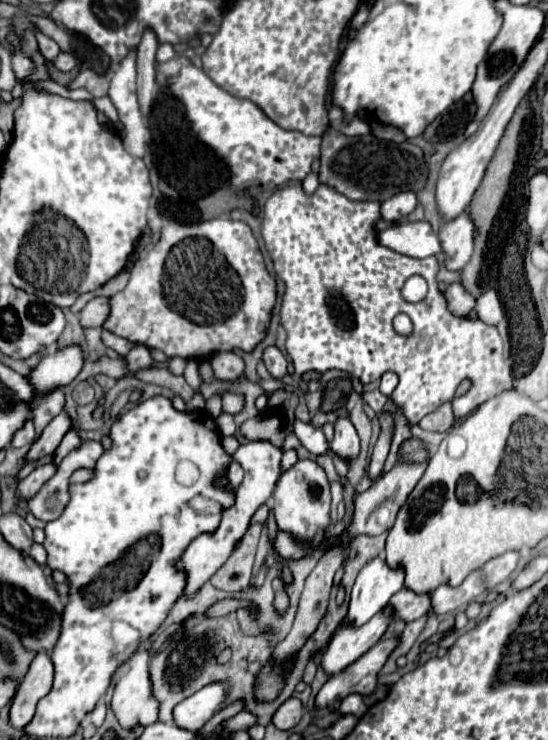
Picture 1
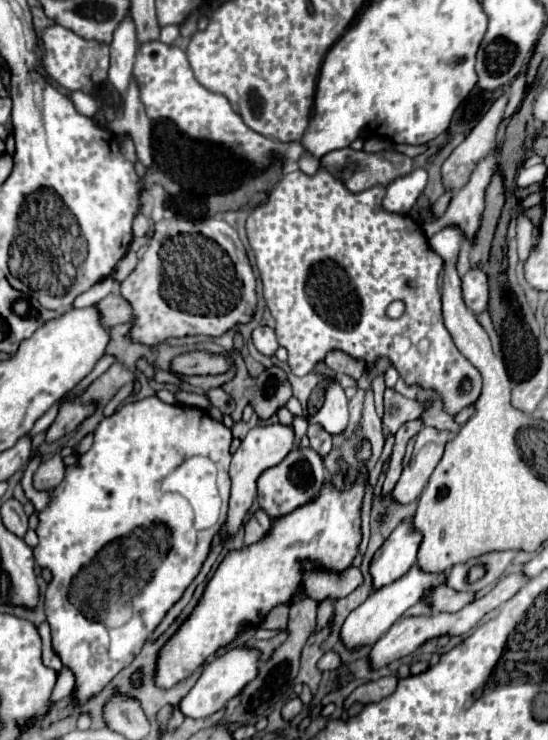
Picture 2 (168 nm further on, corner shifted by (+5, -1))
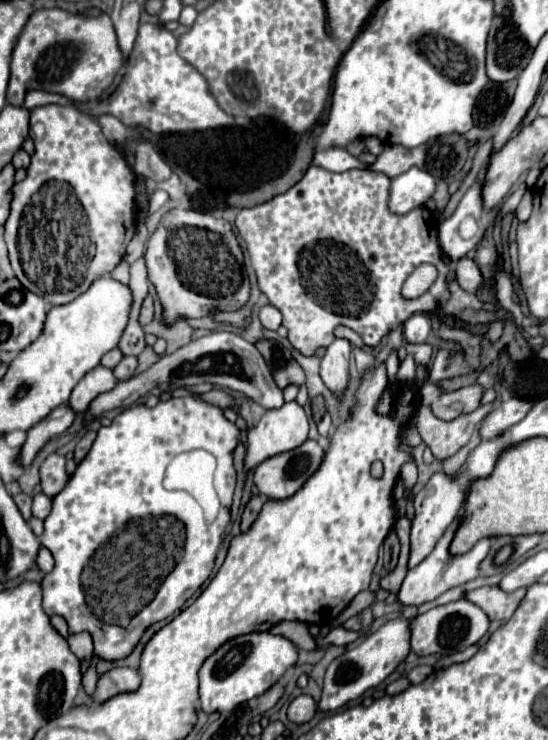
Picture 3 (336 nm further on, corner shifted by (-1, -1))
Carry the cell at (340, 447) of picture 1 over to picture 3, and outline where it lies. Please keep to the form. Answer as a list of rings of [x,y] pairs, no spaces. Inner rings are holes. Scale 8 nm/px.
[[[334,339],[334,343],[326,349],[326,355],[322,357],[322,367],[320,367],[322,381],[336,397],[342,397],[348,387],[350,351],[352,347],[346,339]]]

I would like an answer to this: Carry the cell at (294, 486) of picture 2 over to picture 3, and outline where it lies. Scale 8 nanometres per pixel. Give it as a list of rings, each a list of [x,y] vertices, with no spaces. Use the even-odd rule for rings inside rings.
[[[304,441],[300,447],[286,451],[282,455],[270,457],[264,463],[260,463],[254,469],[254,485],[258,487],[260,495],[264,499],[274,499],[274,501],[282,501],[292,497],[294,493],[298,493],[302,489],[302,485],[308,481],[308,477],[312,477],[316,473],[316,469],[320,469],[324,461],[324,449],[318,441]]]

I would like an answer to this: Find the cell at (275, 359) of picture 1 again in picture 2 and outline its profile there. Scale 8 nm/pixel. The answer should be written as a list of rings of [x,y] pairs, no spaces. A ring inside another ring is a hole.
[[[260,325],[252,331],[252,341],[256,345],[256,349],[268,357],[272,357],[278,349],[278,341],[276,341],[276,335],[274,335],[274,329],[272,327],[266,327],[266,325]]]

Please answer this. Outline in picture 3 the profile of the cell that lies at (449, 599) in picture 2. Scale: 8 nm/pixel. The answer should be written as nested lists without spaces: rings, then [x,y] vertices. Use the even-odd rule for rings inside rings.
[[[486,585],[480,589],[468,591],[464,595],[464,599],[472,601],[480,609],[484,609],[488,613],[490,621],[504,621],[514,613],[514,609],[518,607],[516,601],[520,603],[524,595],[526,595],[526,589],[518,589],[514,593],[504,593],[498,585]]]

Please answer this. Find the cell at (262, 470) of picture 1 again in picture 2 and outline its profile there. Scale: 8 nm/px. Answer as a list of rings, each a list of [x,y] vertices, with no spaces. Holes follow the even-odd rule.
[[[268,423],[268,425],[256,425],[248,431],[248,435],[242,439],[240,449],[232,455],[232,465],[230,465],[230,479],[232,479],[232,495],[230,495],[230,509],[228,509],[228,519],[220,529],[220,535],[224,539],[232,537],[244,523],[252,501],[256,497],[256,479],[258,473],[266,471],[268,467],[278,465],[290,451],[294,449],[294,429],[282,423]]]

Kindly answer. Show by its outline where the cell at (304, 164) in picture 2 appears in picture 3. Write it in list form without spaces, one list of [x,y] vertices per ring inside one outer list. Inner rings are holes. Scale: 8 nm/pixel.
[[[330,147],[326,151],[316,151],[312,165],[318,165],[326,171],[336,171],[336,173],[342,173],[342,171],[348,171],[348,169],[366,169],[366,163],[352,157],[342,147]]]

